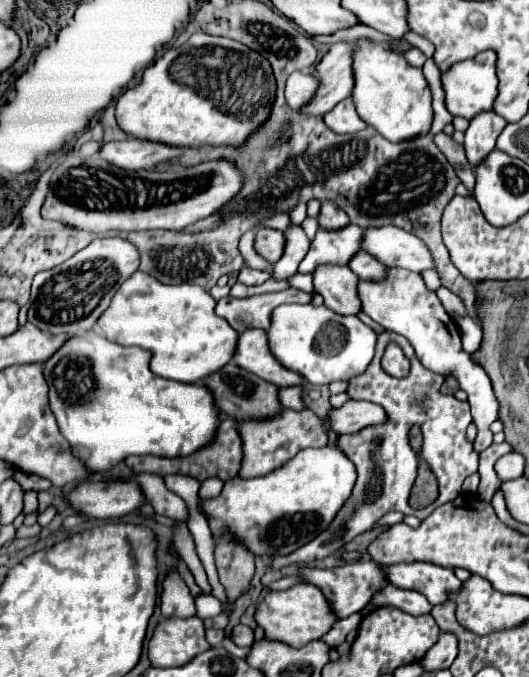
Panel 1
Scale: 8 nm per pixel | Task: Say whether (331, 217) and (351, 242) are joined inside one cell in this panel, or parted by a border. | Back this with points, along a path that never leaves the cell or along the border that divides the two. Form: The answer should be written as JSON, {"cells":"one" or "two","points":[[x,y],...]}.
{"cells":"two","points":[[320,226],[328,230],[335,230],[346,227],[348,224],[350,224]]}

